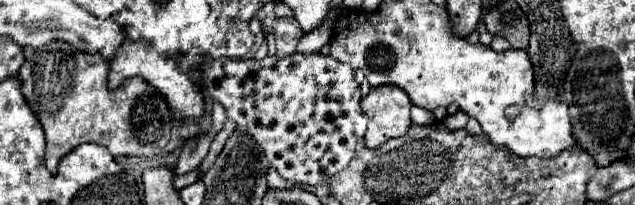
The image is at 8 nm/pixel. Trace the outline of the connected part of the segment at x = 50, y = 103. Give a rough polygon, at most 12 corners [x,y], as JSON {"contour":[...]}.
{"contour":[[54,41],[16,75],[46,167],[82,143],[156,157],[172,117],[108,61]]}

